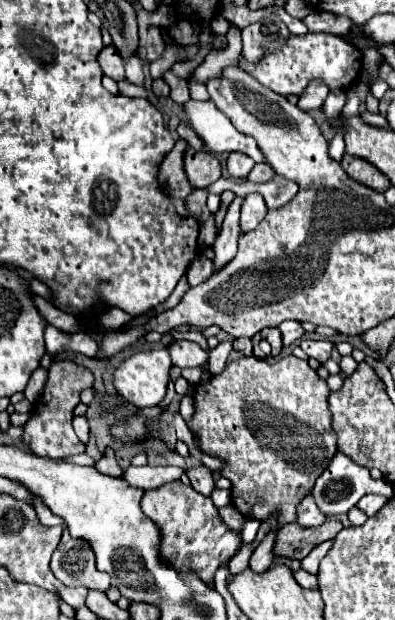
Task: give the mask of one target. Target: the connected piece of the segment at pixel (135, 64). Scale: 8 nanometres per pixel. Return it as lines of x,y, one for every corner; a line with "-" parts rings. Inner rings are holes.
130,58
126,60
126,80
134,84
144,84
144,72
142,72
142,60
140,58

